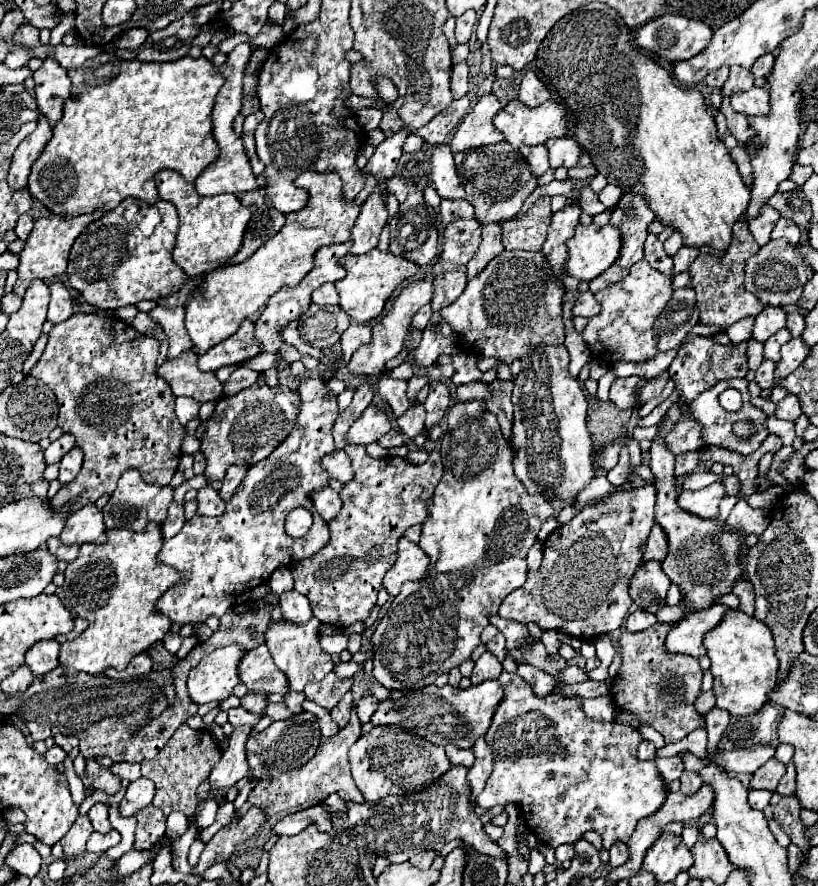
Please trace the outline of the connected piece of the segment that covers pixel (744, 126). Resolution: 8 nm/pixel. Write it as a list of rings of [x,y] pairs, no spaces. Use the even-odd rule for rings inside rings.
[[[724,98],[724,100],[722,100],[720,110],[722,110],[724,116],[726,116],[728,130],[736,136],[736,140],[738,140],[740,144],[746,142],[748,138],[752,138],[752,130],[748,128],[748,116],[744,116],[744,114],[732,110],[732,106],[730,106],[730,98]]]

